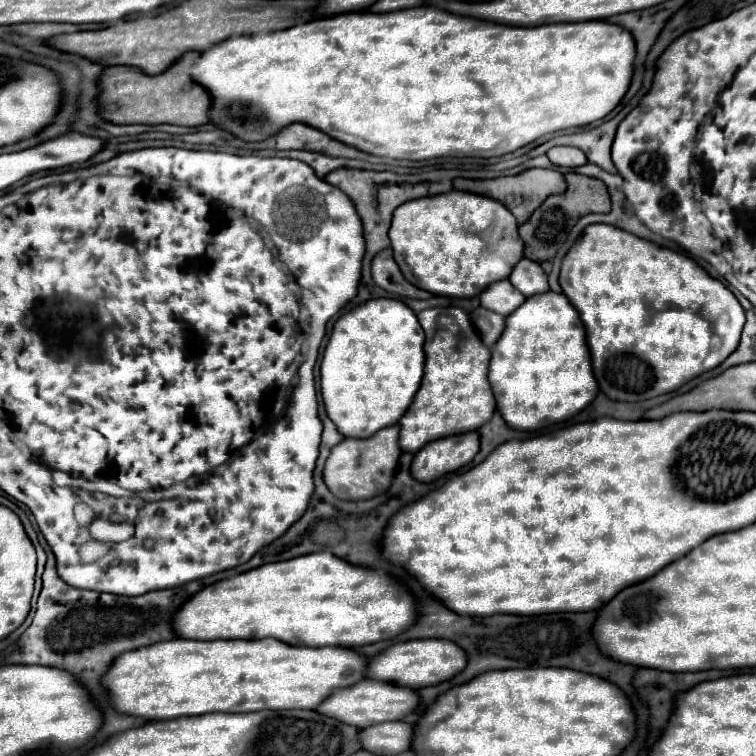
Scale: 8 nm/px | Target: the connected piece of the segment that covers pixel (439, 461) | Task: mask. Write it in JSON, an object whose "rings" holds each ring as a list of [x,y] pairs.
{"rings":[[[478,431],[460,433],[456,437],[444,437],[440,441],[430,441],[420,449],[412,461],[412,475],[418,481],[432,483],[434,479],[458,471],[468,465],[480,449]]]}

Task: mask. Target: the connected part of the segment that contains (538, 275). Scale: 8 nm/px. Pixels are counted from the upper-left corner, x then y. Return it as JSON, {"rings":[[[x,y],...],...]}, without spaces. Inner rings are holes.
{"rings":[[[522,259],[514,271],[510,273],[508,281],[524,295],[524,297],[532,297],[538,293],[546,293],[548,291],[548,279],[544,269],[540,267],[540,263],[530,261],[530,259]]]}

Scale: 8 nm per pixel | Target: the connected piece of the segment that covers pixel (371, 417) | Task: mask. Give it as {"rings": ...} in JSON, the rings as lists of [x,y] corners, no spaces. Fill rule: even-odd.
{"rings":[[[370,299],[334,323],[320,365],[320,389],[328,417],[344,437],[368,439],[378,429],[394,425],[410,407],[424,375],[424,329],[418,329],[414,311],[398,299]]]}

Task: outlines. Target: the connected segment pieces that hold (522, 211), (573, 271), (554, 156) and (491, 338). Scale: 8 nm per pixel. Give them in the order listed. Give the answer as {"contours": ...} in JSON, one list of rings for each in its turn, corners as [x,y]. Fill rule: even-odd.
{"contours":[[[[528,169],[522,171],[520,175],[514,177],[498,177],[498,179],[454,179],[454,189],[458,191],[468,191],[468,193],[478,193],[478,195],[488,195],[500,203],[504,203],[518,223],[524,223],[536,207],[542,205],[542,201],[550,195],[558,195],[566,191],[566,183],[562,173],[556,169]]],[[[606,223],[588,225],[566,253],[560,287],[586,327],[600,391],[616,401],[652,399],[718,367],[736,349],[744,327],[744,309],[734,293],[718,279],[712,279],[698,263]]],[[[552,147],[548,151],[548,159],[560,167],[580,167],[588,163],[586,155],[578,147]]],[[[484,307],[474,309],[470,315],[472,315],[472,323],[476,325],[476,329],[480,333],[480,339],[488,347],[494,347],[504,331],[504,317],[500,317],[498,313],[492,313]]]]}

